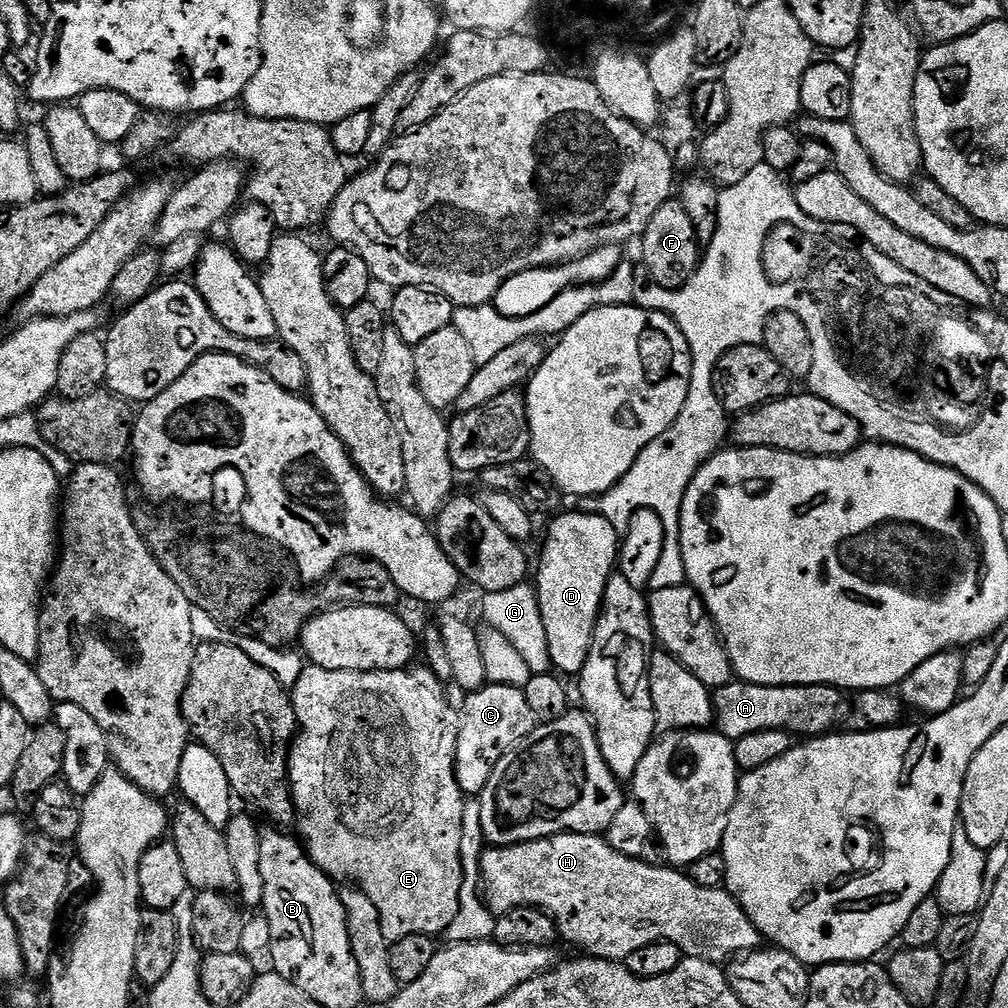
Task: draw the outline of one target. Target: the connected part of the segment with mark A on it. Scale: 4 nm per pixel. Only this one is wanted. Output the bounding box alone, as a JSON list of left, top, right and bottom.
[714,682,850,740]

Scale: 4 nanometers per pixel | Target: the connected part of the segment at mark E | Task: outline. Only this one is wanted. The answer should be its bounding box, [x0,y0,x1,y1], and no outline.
[288,666,466,942]

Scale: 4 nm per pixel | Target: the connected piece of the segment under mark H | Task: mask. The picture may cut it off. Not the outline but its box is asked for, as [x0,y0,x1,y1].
[478,832,762,965]

